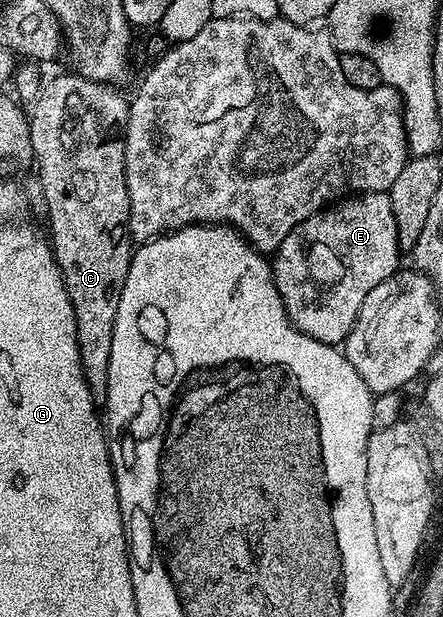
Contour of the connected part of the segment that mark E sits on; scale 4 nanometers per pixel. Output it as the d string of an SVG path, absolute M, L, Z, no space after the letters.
M362 192L360 194L353 194L348 198L342 199L340 202L334 203L332 206L322 208L320 212L316 212L314 216L307 218L299 226L295 226L295 230L291 230L291 234L287 234L287 238L283 238L283 242L271 256L273 281L279 290L279 298L283 300L283 306L289 315L289 323L303 334L307 334L324 344L332 344L334 346L344 345L347 334L353 329L353 323L357 320L359 306L363 306L363 298L367 298L367 294L371 294L371 290L375 290L375 286L379 286L379 282L391 278L391 274L398 271L399 263L397 264L397 259L400 256L403 256L403 252L397 246L395 210L391 210L391 198L388 192Z

